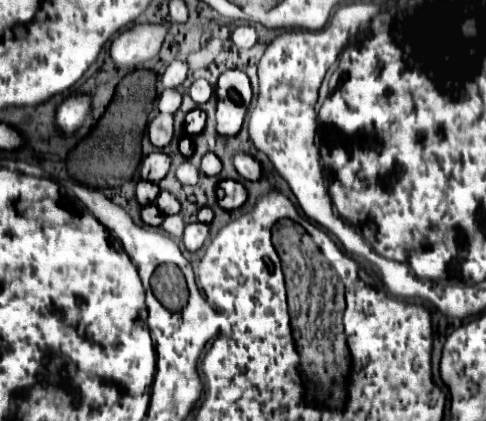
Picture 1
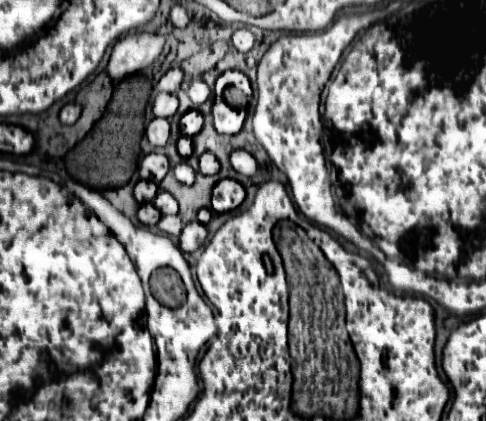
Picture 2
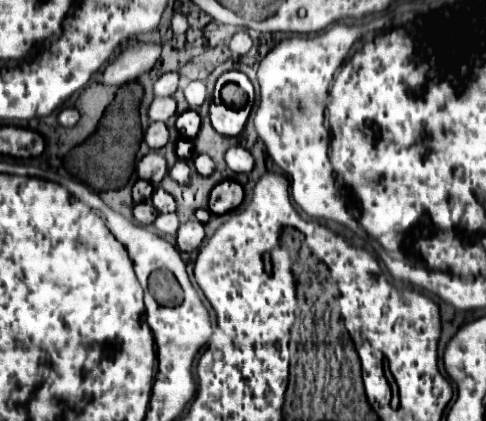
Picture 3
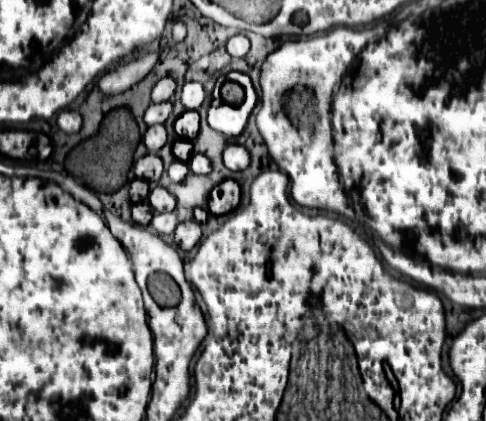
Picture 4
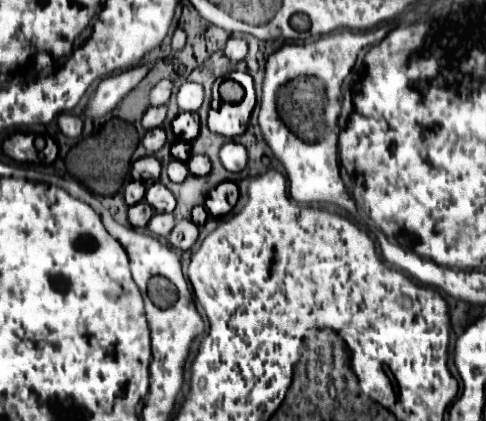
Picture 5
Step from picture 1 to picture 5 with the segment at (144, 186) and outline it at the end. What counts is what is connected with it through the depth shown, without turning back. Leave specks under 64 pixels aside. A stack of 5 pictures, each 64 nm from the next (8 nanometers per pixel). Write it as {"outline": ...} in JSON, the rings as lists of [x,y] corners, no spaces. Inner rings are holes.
{"outline":[[[132,180],[132,182],[126,186],[126,190],[124,190],[124,200],[126,200],[128,206],[132,206],[132,204],[142,202],[142,200],[144,200],[144,194],[146,194],[146,186],[144,186],[144,182]]]}

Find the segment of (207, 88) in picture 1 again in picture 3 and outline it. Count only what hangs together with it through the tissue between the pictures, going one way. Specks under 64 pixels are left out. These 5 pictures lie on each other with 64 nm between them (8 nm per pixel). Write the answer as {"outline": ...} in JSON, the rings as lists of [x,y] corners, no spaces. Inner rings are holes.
{"outline":[[[190,82],[186,88],[184,88],[184,96],[190,104],[192,110],[198,110],[206,98],[206,86],[202,82]]]}

